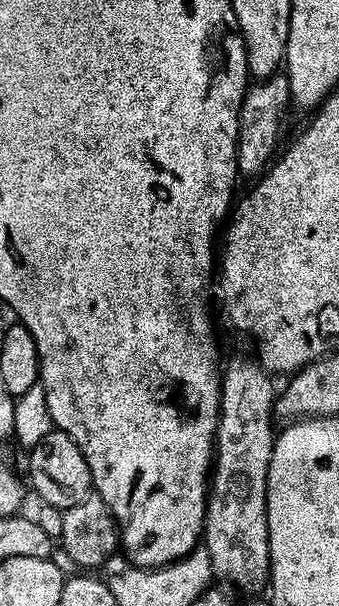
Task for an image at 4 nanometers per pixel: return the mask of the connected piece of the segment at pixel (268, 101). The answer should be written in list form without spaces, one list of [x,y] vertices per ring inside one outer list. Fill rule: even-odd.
[[[277,73],[269,79],[253,82],[244,94],[238,117],[238,145],[236,146],[236,170],[248,181],[255,181],[272,166],[280,143],[280,126],[284,123],[284,114],[292,103],[292,94],[288,76]]]

